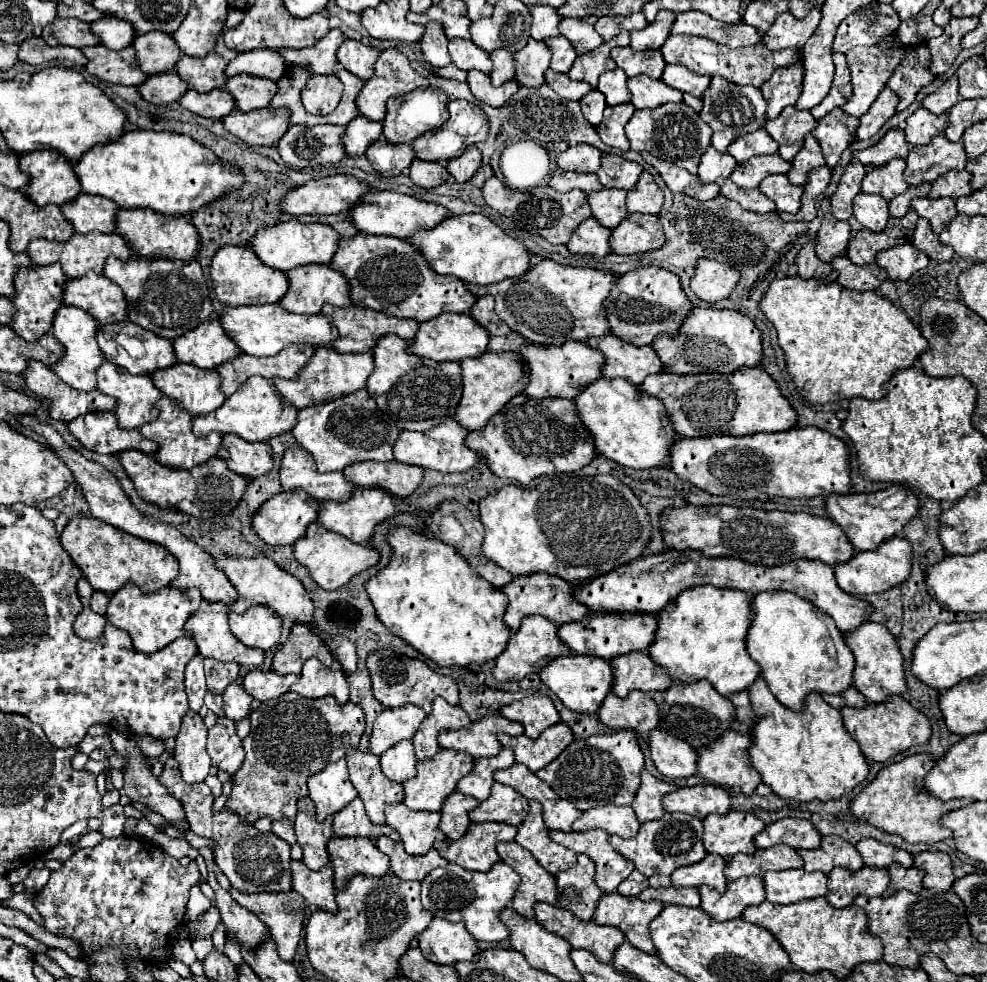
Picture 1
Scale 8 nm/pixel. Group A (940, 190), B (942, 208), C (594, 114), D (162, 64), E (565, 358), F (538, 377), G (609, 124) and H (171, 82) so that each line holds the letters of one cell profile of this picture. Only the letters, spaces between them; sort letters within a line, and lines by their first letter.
A
B
C
D
E F
G
H

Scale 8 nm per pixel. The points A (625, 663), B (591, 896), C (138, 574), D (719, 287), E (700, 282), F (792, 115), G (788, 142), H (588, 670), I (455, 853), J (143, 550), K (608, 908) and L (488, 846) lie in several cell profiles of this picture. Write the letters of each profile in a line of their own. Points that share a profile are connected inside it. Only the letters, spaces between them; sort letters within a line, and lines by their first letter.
A
B
C J
D E
F G
H
I L
K

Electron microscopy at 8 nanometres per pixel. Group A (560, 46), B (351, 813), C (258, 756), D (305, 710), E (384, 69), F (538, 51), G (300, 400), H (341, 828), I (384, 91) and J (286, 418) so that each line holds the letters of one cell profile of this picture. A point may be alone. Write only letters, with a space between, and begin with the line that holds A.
A
B H
C D
E I
F
G
J

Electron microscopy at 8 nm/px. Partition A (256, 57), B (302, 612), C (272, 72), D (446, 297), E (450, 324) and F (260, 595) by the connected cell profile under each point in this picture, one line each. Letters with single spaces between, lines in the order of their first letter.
A C
B F
D
E

